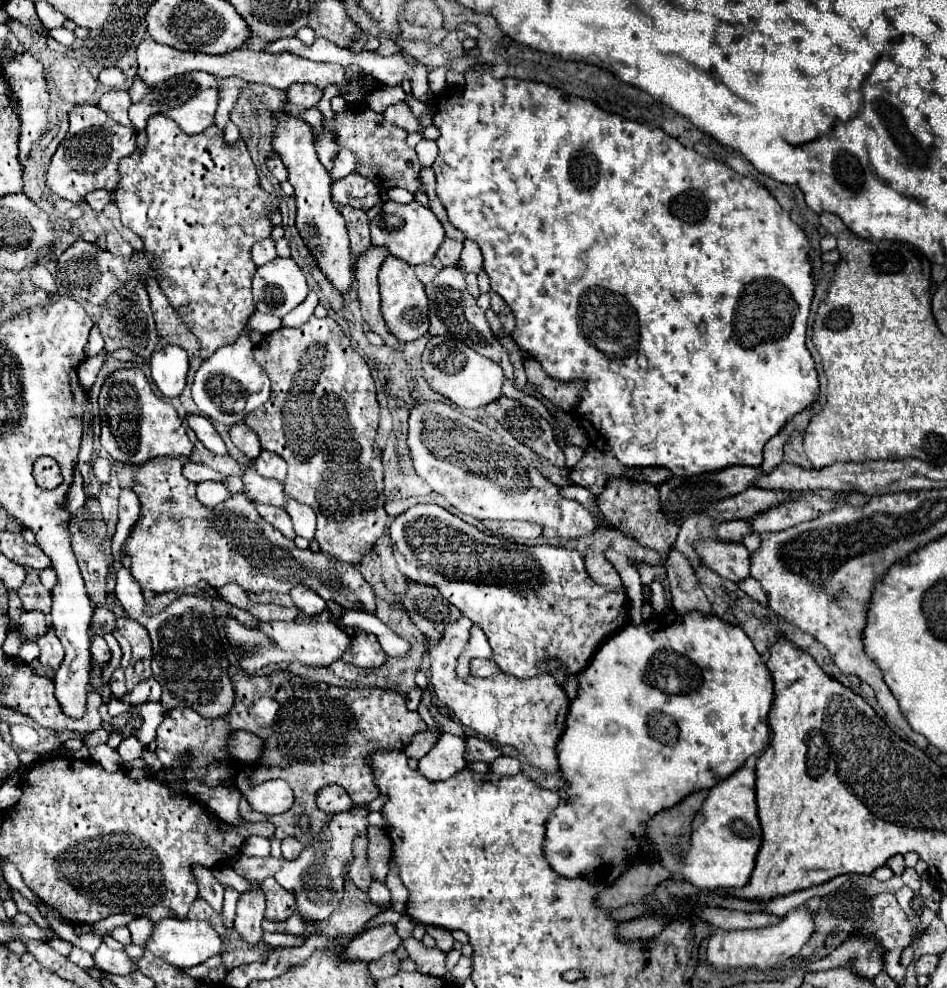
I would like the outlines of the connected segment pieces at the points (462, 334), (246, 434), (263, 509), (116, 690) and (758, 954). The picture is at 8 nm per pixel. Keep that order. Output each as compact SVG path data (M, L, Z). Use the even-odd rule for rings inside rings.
M457 267L441 269L441 273L437 273L435 279L429 285L425 285L425 295L431 301L431 307L429 307L429 321L431 321L429 335L443 335L443 337L463 341L465 345L469 345L479 355L497 363L503 369L505 377L513 381L513 365L509 361L509 355L505 353L501 343L493 337L493 333L489 329L489 323L485 321L485 311L481 311L477 307L477 301L465 289L465 279L463 279L461 269L457 269Z
M237 423L237 425L231 427L231 441L235 443L235 447L241 453L251 457L251 461L255 457L259 457L259 453L261 453L261 445L259 445L259 439L257 439L255 431L249 429L245 423Z
M255 505L259 515L265 517L265 521L269 521L275 529L279 529L287 539L295 539L295 531L291 525L291 517L285 509L281 507L273 507L273 505Z
M121 667L115 669L109 685L111 685L111 691L113 691L113 697L115 699L121 699L127 693L127 689L125 689L125 677L123 677L123 669Z
M807 907L791 909L777 925L759 927L759 929L713 929L707 945L707 961L721 971L731 967L757 967L767 969L783 963L789 957L795 957L801 947L811 939L815 931L813 913Z

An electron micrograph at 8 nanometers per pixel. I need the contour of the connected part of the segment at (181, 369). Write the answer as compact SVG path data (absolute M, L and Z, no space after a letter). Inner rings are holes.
M179 345L159 347L151 359L151 377L165 397L179 397L187 381L187 353Z

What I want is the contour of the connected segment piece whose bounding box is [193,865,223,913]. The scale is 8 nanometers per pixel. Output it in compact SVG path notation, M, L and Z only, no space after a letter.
M195 867L193 869L195 877L199 879L197 885L199 885L199 895L219 913L221 907L223 907L223 887L213 879L211 871L209 869L203 869L203 867Z

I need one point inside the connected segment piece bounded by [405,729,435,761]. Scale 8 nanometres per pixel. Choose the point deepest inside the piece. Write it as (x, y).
(424, 741)

